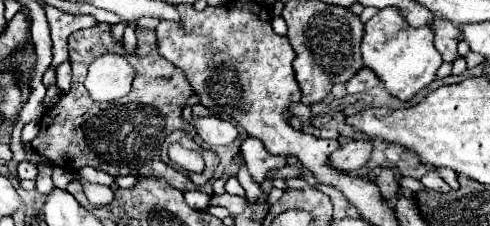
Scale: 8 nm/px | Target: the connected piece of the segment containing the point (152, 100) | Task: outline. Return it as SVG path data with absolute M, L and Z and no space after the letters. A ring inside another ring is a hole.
M96 24L94 28L70 34L68 48L72 62L72 90L68 94L62 94L58 104L42 114L40 132L30 144L40 156L50 160L54 166L64 168L66 172L76 172L82 166L92 166L110 176L156 176L164 178L178 190L194 190L196 186L188 178L182 178L160 158L164 138L174 130L188 128L182 122L182 108L192 96L192 86L188 84L180 68L160 56L158 38L154 30L140 28L136 38L136 50L126 52L122 42L114 40L110 24ZM106 52L126 56L128 62L136 68L132 92L126 98L118 98L110 104L92 102L84 88L88 66Z

